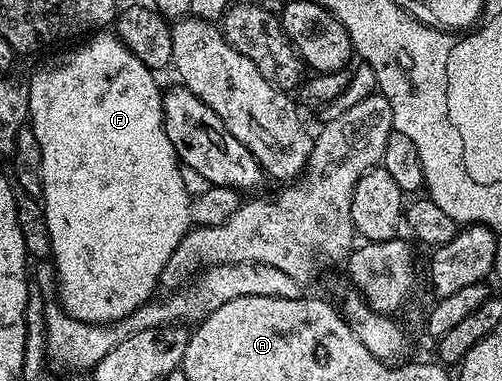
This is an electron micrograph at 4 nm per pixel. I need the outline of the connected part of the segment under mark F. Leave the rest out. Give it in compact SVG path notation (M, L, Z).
M96 32L79 44L29 77L29 127L41 147L41 204L49 227L49 260L56 269L57 300L73 319L110 325L156 296L165 263L183 236L193 226L224 225L239 209L241 193L213 185L194 197L181 179L179 156L165 135L163 96L153 70L126 49L114 32Z

